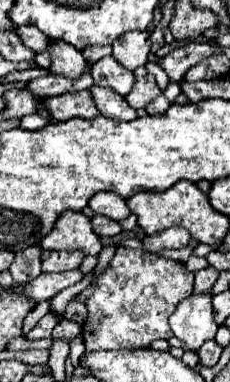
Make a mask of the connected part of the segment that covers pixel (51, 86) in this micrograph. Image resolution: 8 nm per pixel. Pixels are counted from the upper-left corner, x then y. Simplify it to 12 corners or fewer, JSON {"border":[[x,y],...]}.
{"border":[[90,69],[78,81],[46,75],[26,83],[38,99],[92,87]]}

